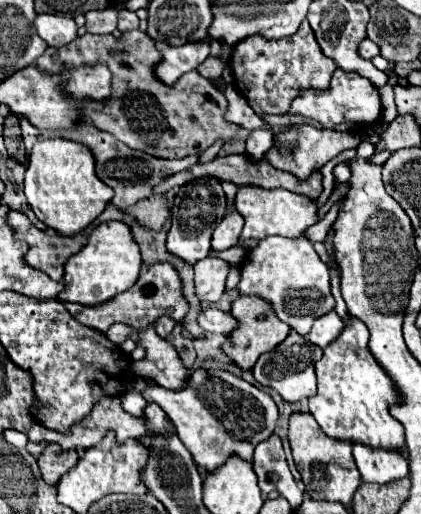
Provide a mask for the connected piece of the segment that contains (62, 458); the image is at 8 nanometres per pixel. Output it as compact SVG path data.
M46 444L44 452L38 458L38 466L42 472L42 478L48 484L58 484L62 474L66 474L72 466L78 462L78 452L76 450L60 450L60 446Z

